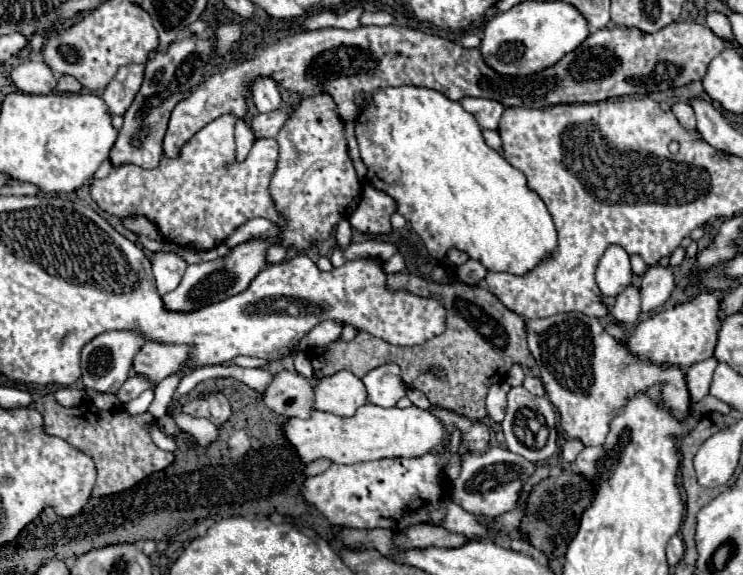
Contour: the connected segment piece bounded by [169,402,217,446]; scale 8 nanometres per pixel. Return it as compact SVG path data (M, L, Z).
M171 402L169 404L169 416L177 422L177 426L189 434L193 434L193 438L201 444L201 446L207 446L211 444L215 438L217 438L217 426L211 424L209 420L205 418L193 418L189 414L183 414L183 412L175 412L175 404Z

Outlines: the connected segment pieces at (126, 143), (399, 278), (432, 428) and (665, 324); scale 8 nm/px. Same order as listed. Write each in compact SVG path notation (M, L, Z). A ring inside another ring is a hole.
M189 36L181 42L173 42L165 54L155 54L153 60L147 62L145 68L145 80L141 84L141 90L137 92L131 108L125 112L123 128L119 130L119 136L109 152L109 160L113 168L119 168L123 164L135 164L145 170L153 170L159 166L163 158L163 136L167 130L169 116L179 100L185 98L187 92L191 92L203 78L203 66L213 54L213 42L211 40L199 40L195 36Z
M397 272L387 276L387 290L409 292L423 298L435 298L447 310L447 328L443 334L417 344L417 346L393 346L381 338L371 336L369 332L357 332L357 336L349 342L335 340L329 346L317 346L309 350L309 360L313 362L313 380L331 376L339 370L349 370L357 378L363 378L377 366L397 364L401 368L403 382L407 388L421 390L431 404L439 404L455 410L457 414L465 414L473 420L483 420L487 416L485 396L493 382L503 382L505 374L513 366L513 362L533 368L535 358L527 348L527 324L525 320L507 310L497 296L493 296L483 286L467 286L463 282L457 284L435 284L417 274ZM431 366L441 366L445 370L445 378L435 378L429 372Z
M363 404L353 416L343 418L331 412L313 410L309 418L289 418L283 424L285 438L295 446L299 460L309 464L317 458L329 458L335 464L357 464L365 460L397 458L397 456L421 456L425 452L437 452L443 448L441 440L445 428L431 412L417 406L411 408L381 408L375 404Z
M705 290L685 304L657 312L647 320L639 322L625 348L637 354L641 360L653 360L655 364L677 364L679 368L689 368L691 364L703 362L713 356L717 344L717 336L721 328L721 318L717 314L719 302L721 298L717 292Z

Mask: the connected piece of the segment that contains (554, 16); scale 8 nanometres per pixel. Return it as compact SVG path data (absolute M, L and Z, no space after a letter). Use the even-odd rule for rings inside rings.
M521 2L493 16L483 30L481 56L489 68L505 76L531 76L557 64L589 36L587 20L565 2Z

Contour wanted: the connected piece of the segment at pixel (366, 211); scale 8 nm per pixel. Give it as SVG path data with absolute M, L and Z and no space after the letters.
M365 184L361 202L353 210L353 216L349 216L349 222L355 230L363 234L389 234L391 232L391 214L397 212L395 200L373 188L371 184Z

